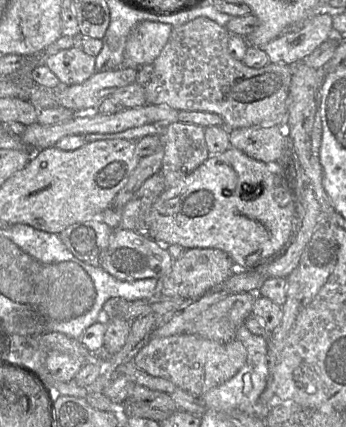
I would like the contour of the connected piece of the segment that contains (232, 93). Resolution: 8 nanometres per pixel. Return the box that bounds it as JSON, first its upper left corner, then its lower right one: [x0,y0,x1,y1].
[144,17,293,129]

